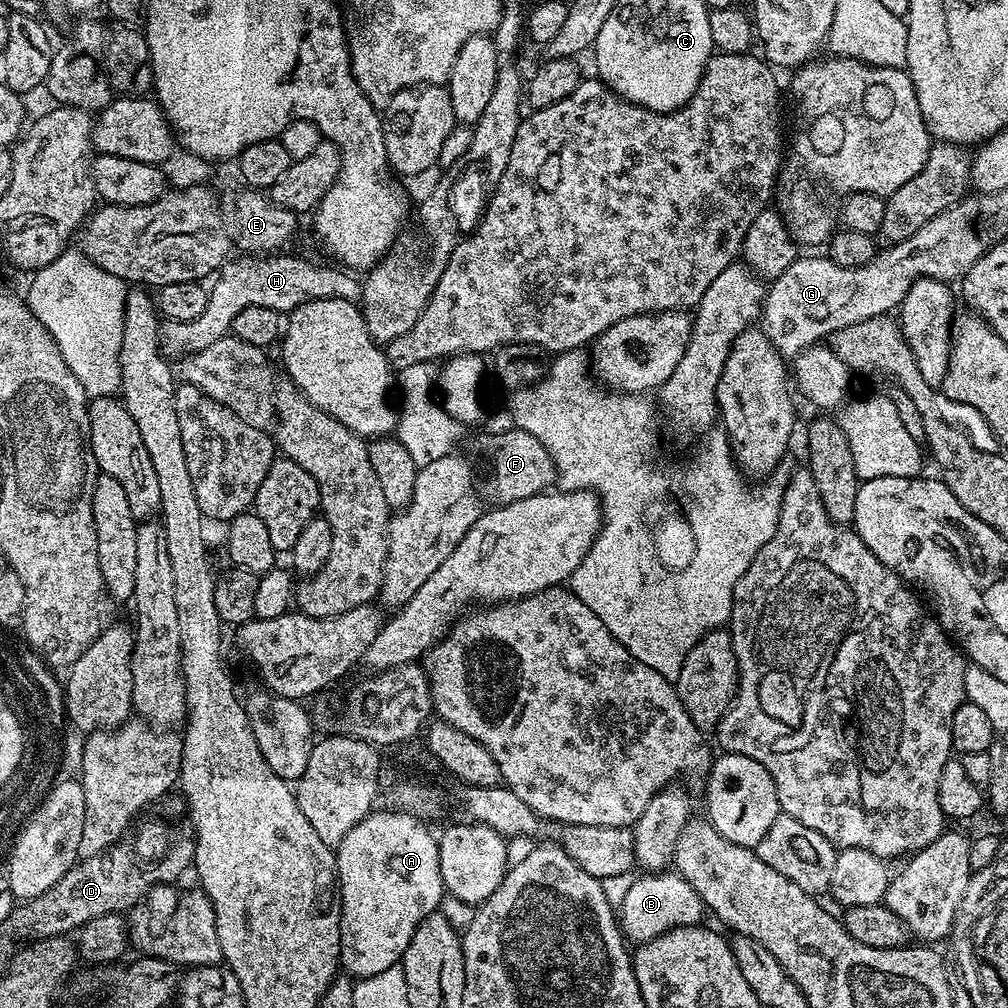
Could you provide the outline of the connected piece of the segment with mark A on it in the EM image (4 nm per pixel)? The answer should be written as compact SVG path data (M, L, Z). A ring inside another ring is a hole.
M373 810L369 812L366 819L358 822L358 826L354 826L354 830L350 830L350 834L346 834L342 838L340 844L335 845L336 854L336 874L338 877L338 895L340 897L340 962L345 973L351 974L356 978L365 978L374 974L380 974L387 967L401 963L404 958L406 946L410 944L410 938L414 936L414 930L418 930L418 926L429 916L431 912L437 911L441 907L442 901L445 899L446 891L444 889L442 874L439 870L439 846L437 837L427 832L425 821L417 820L415 816L406 814L405 812L397 812L395 810L387 810L388 812L379 812Z

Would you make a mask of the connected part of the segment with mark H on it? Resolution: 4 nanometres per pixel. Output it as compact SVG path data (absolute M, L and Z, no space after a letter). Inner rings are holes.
M244 254L229 259L215 277L216 285L208 288L206 310L193 320L165 319L160 325L160 346L169 357L180 358L189 352L204 350L223 336L229 335L234 318L246 310L246 306L266 306L281 314L293 312L311 300L318 298L342 298L359 301L362 287L351 271L340 266L319 268L300 256L285 254ZM176 356L176 357L175 357Z

